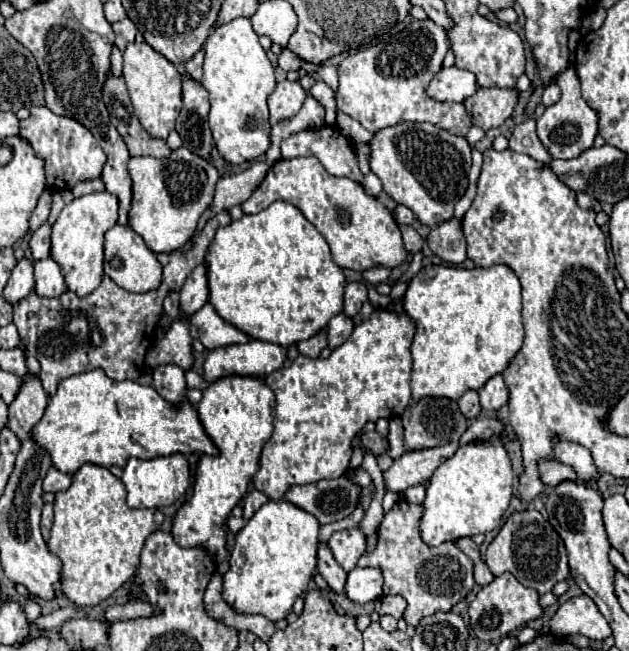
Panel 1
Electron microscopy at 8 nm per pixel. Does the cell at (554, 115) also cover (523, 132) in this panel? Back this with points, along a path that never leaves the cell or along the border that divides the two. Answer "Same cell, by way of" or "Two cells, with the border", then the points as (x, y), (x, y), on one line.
Two cells, with the border (537, 120), (537, 136), (540, 138), (541, 144), (544, 144), (544, 147), (550, 152), (550, 155), (552, 155), (553, 159)

